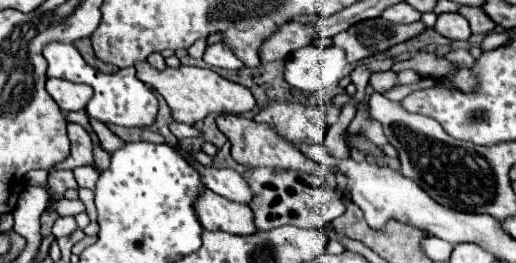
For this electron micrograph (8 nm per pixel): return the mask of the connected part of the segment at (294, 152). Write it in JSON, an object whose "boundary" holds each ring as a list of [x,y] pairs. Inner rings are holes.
{"boundary":[[[224,114],[218,116],[218,128],[228,136],[228,140],[232,142],[232,158],[238,164],[244,164],[248,168],[278,168],[278,170],[294,170],[294,172],[306,172],[306,174],[314,174],[314,176],[322,176],[324,180],[328,180],[330,172],[324,170],[322,164],[318,164],[316,160],[304,156],[294,144],[288,144],[284,138],[280,138],[268,124],[256,124],[254,120],[242,118],[242,116],[232,116],[232,114]]]}

